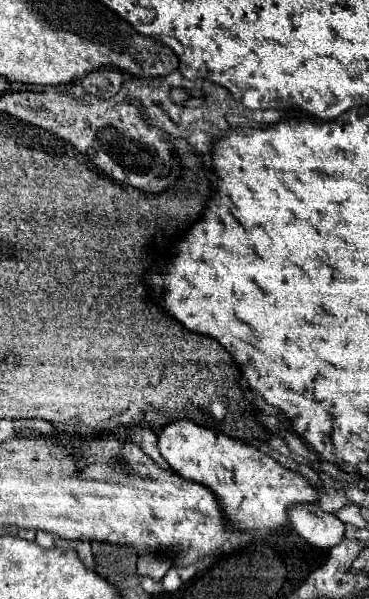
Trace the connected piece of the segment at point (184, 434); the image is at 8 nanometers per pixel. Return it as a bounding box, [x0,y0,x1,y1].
[158,420,318,530]

